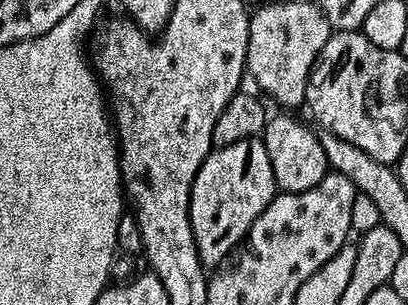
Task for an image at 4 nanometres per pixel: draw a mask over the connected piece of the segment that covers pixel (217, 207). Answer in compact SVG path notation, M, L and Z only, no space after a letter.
M250 137L241 139L241 143L229 143L229 147L212 148L193 179L189 203L193 239L204 267L222 266L236 252L251 224L265 211L276 192L269 151L265 151L262 139Z

